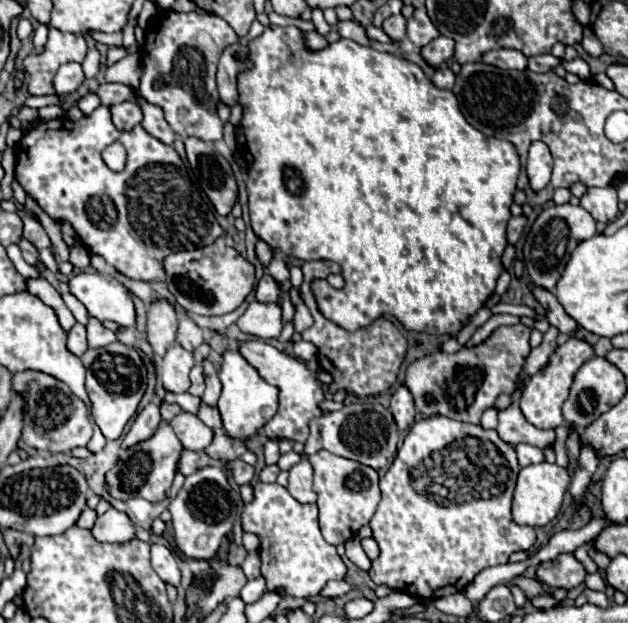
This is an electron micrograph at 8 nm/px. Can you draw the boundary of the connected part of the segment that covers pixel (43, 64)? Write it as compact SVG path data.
M48 27L48 43L42 55L28 55L24 69L30 73L28 93L30 95L54 95L52 79L60 65L76 61L82 63L86 57L86 41L82 35L72 35Z

